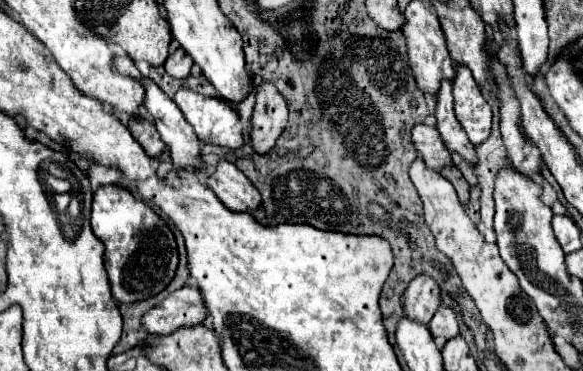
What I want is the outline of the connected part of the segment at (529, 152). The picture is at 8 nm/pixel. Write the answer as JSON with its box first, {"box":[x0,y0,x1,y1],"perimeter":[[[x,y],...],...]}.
{"box":[490,56,540,176],"perimeter":[[[494,56],[490,66],[494,70],[494,82],[498,82],[498,102],[500,102],[500,132],[502,140],[508,152],[510,164],[520,170],[526,176],[534,176],[540,172],[540,150],[526,138],[526,132],[522,130],[520,114],[518,114],[518,98],[514,98],[514,90],[510,90],[510,74],[506,74],[506,66],[498,62],[498,56]]]}

